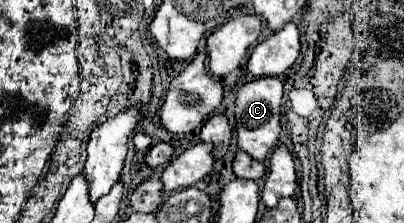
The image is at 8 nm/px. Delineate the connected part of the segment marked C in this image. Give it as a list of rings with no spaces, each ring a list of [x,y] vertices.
[[[261,77],[245,83],[237,91],[235,99],[237,145],[241,151],[249,153],[257,161],[265,161],[267,153],[277,145],[277,137],[281,133],[281,123],[279,123],[281,99],[283,99],[283,83],[279,77]]]

